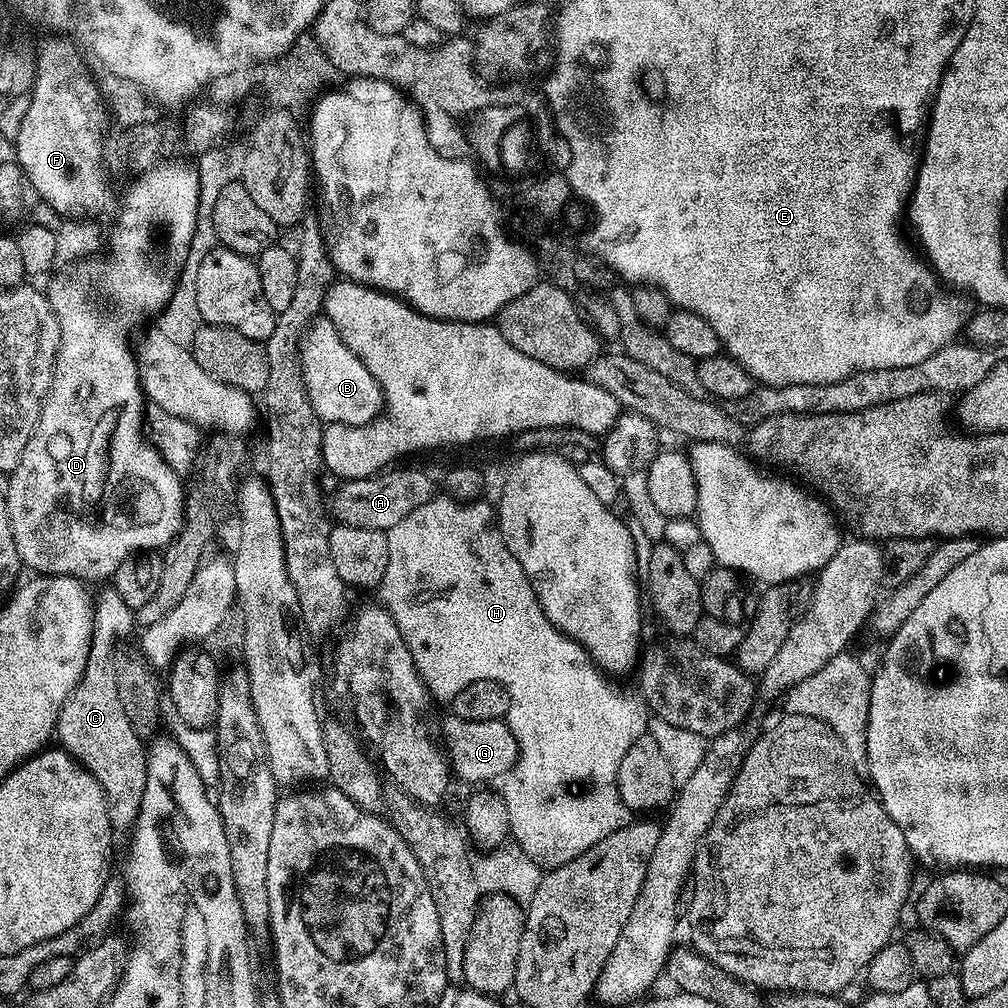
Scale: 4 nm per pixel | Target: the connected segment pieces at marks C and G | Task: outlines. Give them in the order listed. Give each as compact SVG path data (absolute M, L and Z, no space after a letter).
M115 590L107 591L95 597L92 609L92 645L86 662L86 670L78 686L73 690L71 698L64 703L64 709L60 711L54 736L59 747L70 753L77 764L83 766L87 772L94 774L94 778L98 778L106 794L110 822L113 829L120 830L120 828L131 829L140 813L142 794L146 790L148 753L146 745L144 746L145 741L136 733L134 726L130 726L130 718L126 718L126 710L122 710L122 698L118 698L118 678L116 677L118 667L118 660L115 660L116 643L119 642L120 636L130 635L132 628L137 627L136 617L133 608L126 606L126 602L118 598Z
M451 714L445 716L440 732L438 728L438 736L455 779L457 776L468 784L474 784L472 786L488 786L492 784L491 780L499 781L515 768L520 758L518 742L504 720L470 722Z

